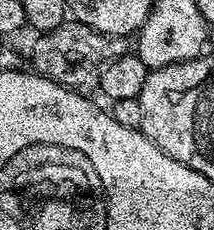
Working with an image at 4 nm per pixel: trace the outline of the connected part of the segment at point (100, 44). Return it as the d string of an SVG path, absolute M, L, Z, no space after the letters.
M74 20L62 22L47 34L36 37L31 50L30 69L42 78L53 80L78 94L94 95L99 89L99 74L105 66L121 56L132 53L130 37L111 37L99 34L85 23Z

